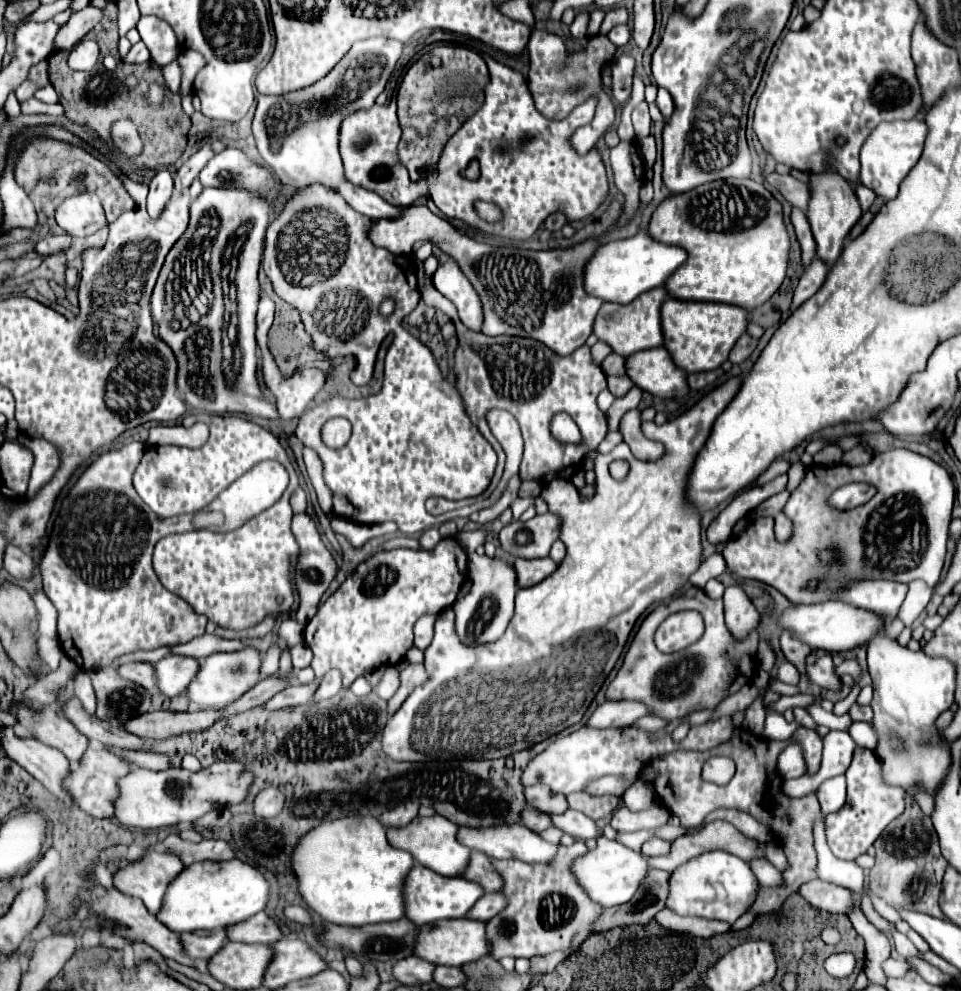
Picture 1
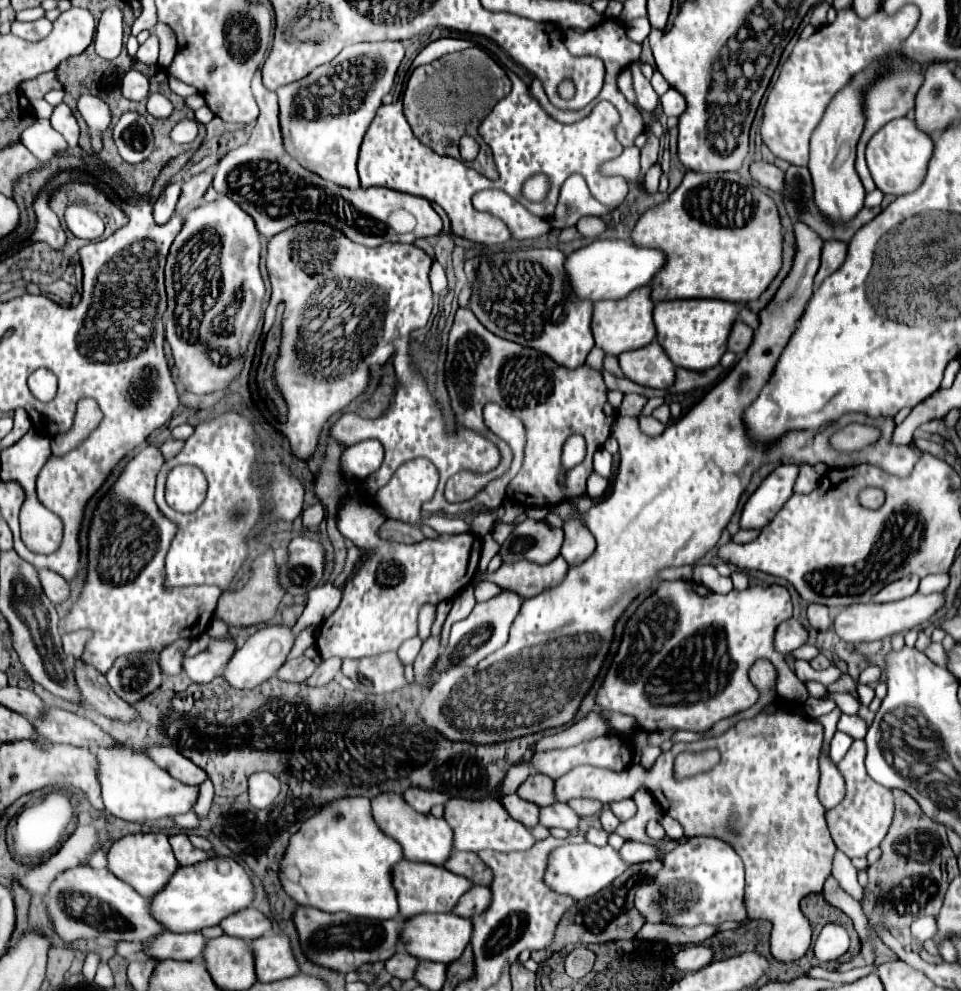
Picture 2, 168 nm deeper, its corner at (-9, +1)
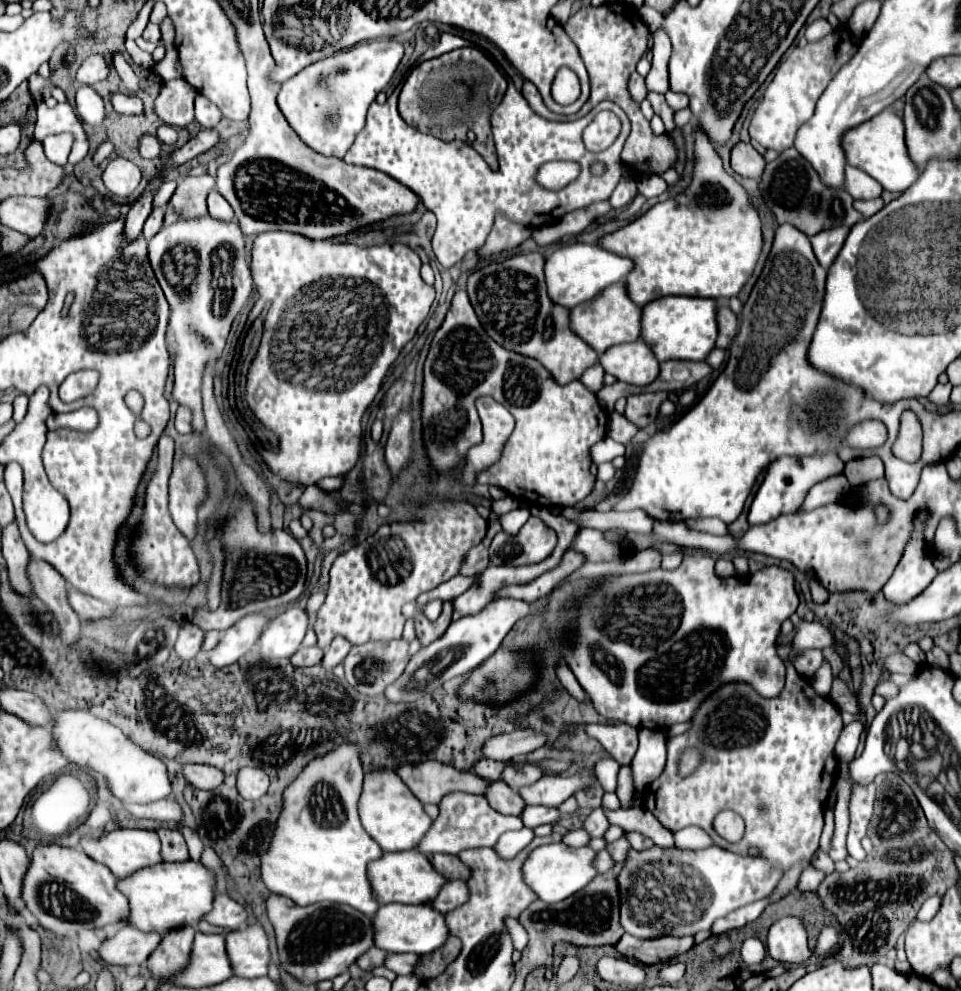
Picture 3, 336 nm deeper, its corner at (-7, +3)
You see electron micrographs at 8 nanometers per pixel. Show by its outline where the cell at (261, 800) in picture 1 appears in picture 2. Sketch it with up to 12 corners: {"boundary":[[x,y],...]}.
{"boundary":[[275,775],[249,777],[249,801],[267,809],[281,791]]}

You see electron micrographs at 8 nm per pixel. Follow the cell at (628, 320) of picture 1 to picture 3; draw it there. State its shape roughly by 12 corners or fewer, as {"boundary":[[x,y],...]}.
{"boundary":[[611,283],[571,309],[569,327],[601,355],[641,337],[641,307]]}

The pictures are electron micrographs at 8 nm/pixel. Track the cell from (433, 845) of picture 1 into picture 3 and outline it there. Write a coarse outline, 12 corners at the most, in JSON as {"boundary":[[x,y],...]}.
{"boundary":[[391,769],[365,775],[359,819],[383,851],[415,849],[431,827]]}

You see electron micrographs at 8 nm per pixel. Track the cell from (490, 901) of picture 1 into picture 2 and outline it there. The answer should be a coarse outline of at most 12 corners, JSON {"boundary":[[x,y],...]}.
{"boundary":[[475,885],[455,907],[455,915],[471,919],[491,905],[491,889]]}

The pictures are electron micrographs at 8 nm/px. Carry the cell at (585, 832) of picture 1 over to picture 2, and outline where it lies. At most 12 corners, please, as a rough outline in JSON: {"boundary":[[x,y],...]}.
{"boundary":[[567,805],[543,807],[539,823],[545,827],[579,829],[581,817]]}

